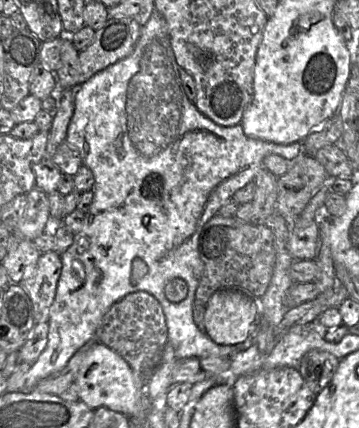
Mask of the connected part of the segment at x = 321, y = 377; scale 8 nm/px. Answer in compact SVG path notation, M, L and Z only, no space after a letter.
M313 349L301 358L297 370L309 388L318 394L331 382L339 361L329 352Z

